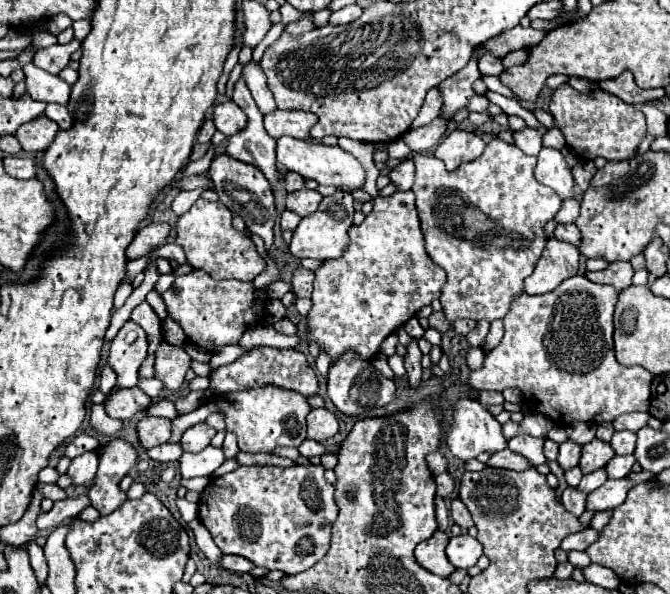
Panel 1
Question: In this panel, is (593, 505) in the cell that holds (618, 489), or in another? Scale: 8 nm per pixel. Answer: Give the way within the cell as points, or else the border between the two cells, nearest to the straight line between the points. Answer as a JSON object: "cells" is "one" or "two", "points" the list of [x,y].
{"cells":"one","points":[[605,502]]}

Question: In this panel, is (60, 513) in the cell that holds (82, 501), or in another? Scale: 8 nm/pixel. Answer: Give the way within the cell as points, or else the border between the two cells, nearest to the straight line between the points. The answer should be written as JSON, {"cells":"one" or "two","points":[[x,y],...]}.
{"cells":"one","points":[[71,507]]}

